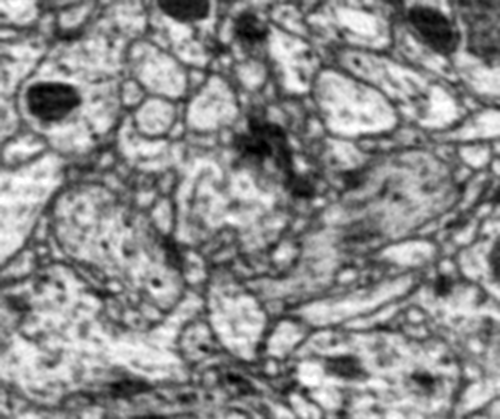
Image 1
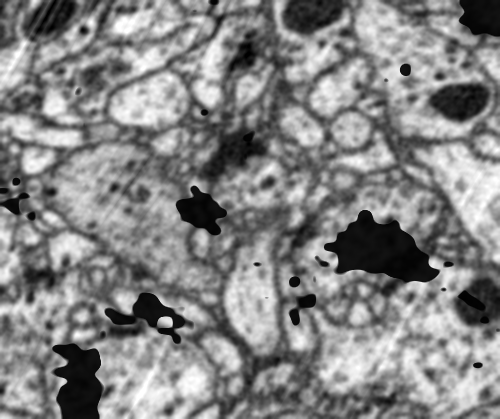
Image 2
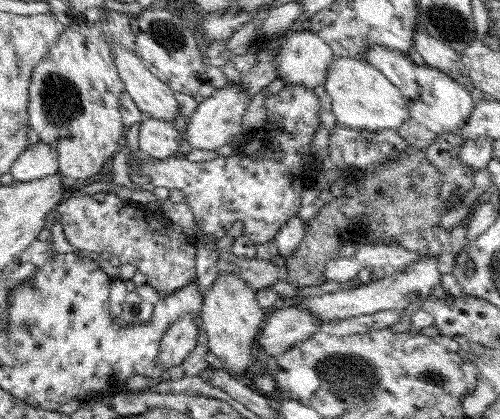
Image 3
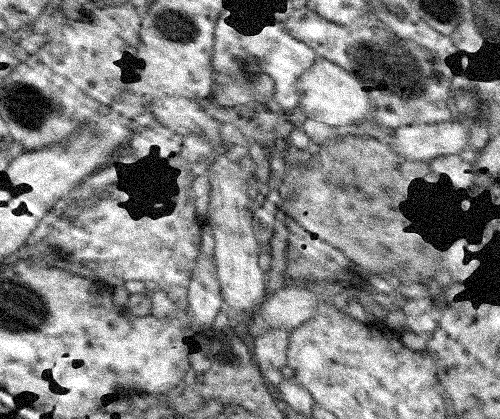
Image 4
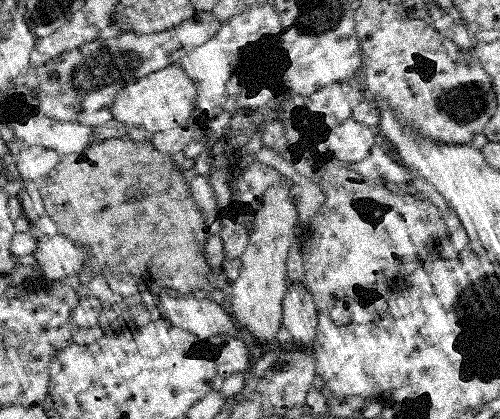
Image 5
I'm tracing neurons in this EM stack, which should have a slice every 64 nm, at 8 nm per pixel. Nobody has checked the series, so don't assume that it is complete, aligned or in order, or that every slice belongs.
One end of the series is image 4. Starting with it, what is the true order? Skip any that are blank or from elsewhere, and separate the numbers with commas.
4, 5, 2, 1, 3

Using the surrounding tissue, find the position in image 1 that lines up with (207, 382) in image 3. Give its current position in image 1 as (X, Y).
(228, 389)

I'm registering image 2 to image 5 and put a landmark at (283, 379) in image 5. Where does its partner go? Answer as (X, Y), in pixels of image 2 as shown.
(281, 385)

